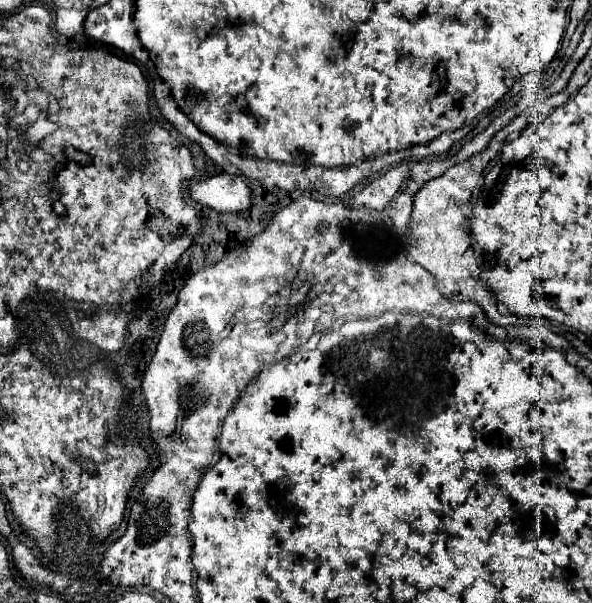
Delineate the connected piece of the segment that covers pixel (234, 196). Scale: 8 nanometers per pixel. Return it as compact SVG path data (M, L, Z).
M214 175L190 187L194 201L228 213L242 213L252 207L252 189L240 175Z

